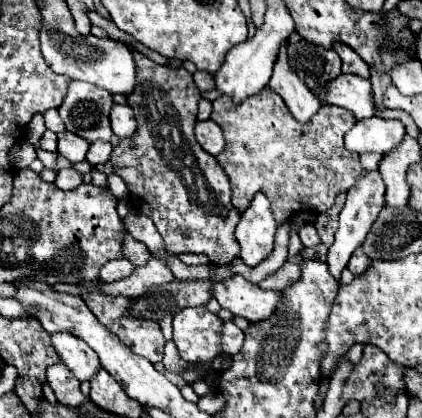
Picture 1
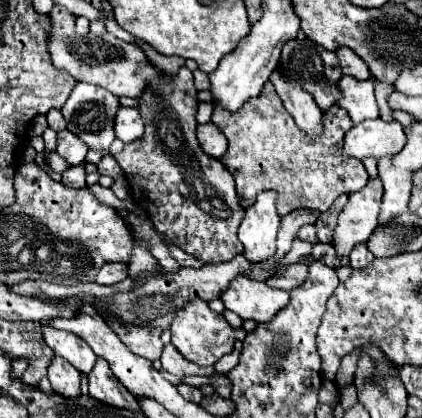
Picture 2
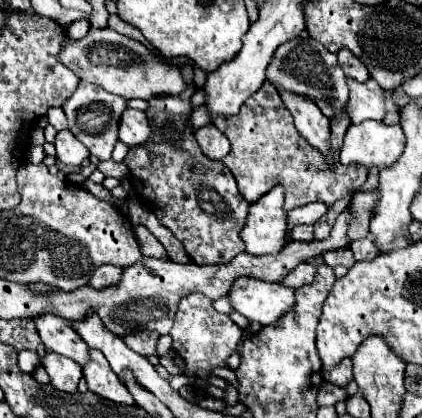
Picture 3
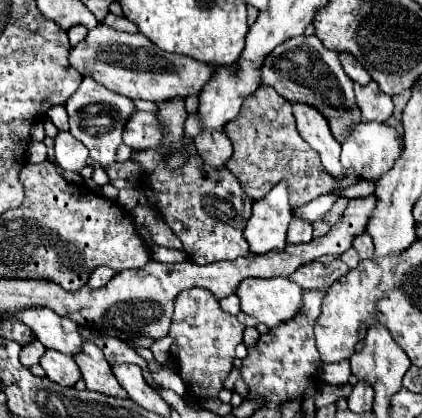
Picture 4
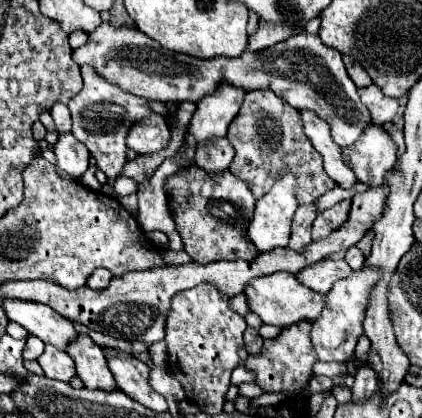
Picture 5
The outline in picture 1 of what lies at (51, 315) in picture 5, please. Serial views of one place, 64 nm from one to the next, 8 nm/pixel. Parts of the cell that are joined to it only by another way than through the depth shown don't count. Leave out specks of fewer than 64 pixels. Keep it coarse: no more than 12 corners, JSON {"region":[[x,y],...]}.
{"region":[[68,332],[50,334],[60,360],[84,382],[100,368],[96,352]]}

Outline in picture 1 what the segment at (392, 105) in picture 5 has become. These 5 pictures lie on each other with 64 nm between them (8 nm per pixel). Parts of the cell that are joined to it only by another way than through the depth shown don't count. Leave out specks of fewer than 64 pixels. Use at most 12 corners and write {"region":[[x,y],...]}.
{"region":[[340,74],[326,86],[326,102],[356,120],[376,114],[366,78]]}

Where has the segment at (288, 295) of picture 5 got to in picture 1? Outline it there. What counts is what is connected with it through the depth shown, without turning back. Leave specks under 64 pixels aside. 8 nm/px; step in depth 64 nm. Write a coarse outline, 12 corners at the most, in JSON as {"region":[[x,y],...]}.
{"region":[[238,274],[216,284],[222,308],[250,322],[282,302]]}

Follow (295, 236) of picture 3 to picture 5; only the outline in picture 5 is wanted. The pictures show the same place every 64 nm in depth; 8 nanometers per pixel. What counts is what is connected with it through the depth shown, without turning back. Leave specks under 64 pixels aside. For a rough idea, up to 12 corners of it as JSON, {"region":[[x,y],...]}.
{"region":[[302,204],[292,222],[288,248],[304,250],[312,238],[316,204]]}

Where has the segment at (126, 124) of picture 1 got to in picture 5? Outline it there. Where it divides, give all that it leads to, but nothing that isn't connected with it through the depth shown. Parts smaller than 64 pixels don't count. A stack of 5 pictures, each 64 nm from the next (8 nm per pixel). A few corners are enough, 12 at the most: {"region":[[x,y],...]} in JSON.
{"region":[[150,116],[128,134],[126,146],[154,154],[170,144],[170,126]]}

